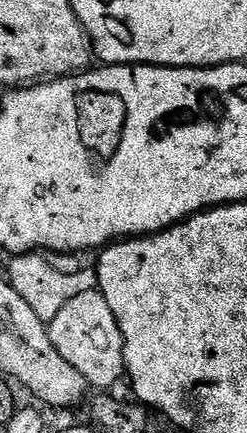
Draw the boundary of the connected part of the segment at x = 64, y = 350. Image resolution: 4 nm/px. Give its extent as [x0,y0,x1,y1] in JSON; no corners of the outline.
[48,290,126,390]

